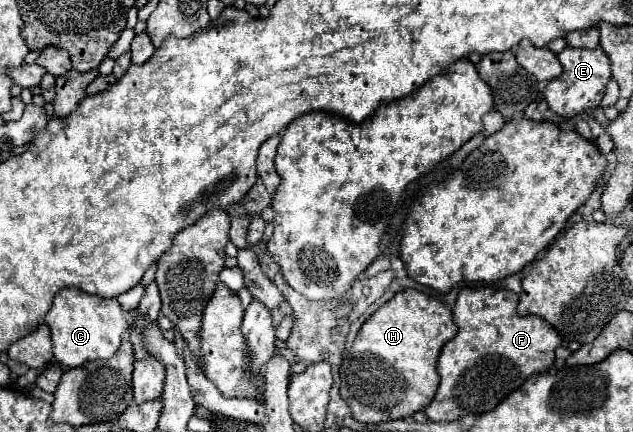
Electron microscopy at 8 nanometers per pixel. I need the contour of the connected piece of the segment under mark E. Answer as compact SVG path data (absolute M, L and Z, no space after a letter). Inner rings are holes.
M565 47L565 51L559 53L559 61L563 65L563 75L557 79L551 79L545 87L545 101L551 111L555 111L561 117L573 117L587 109L599 107L605 85L611 79L611 63L603 49L573 49Z

